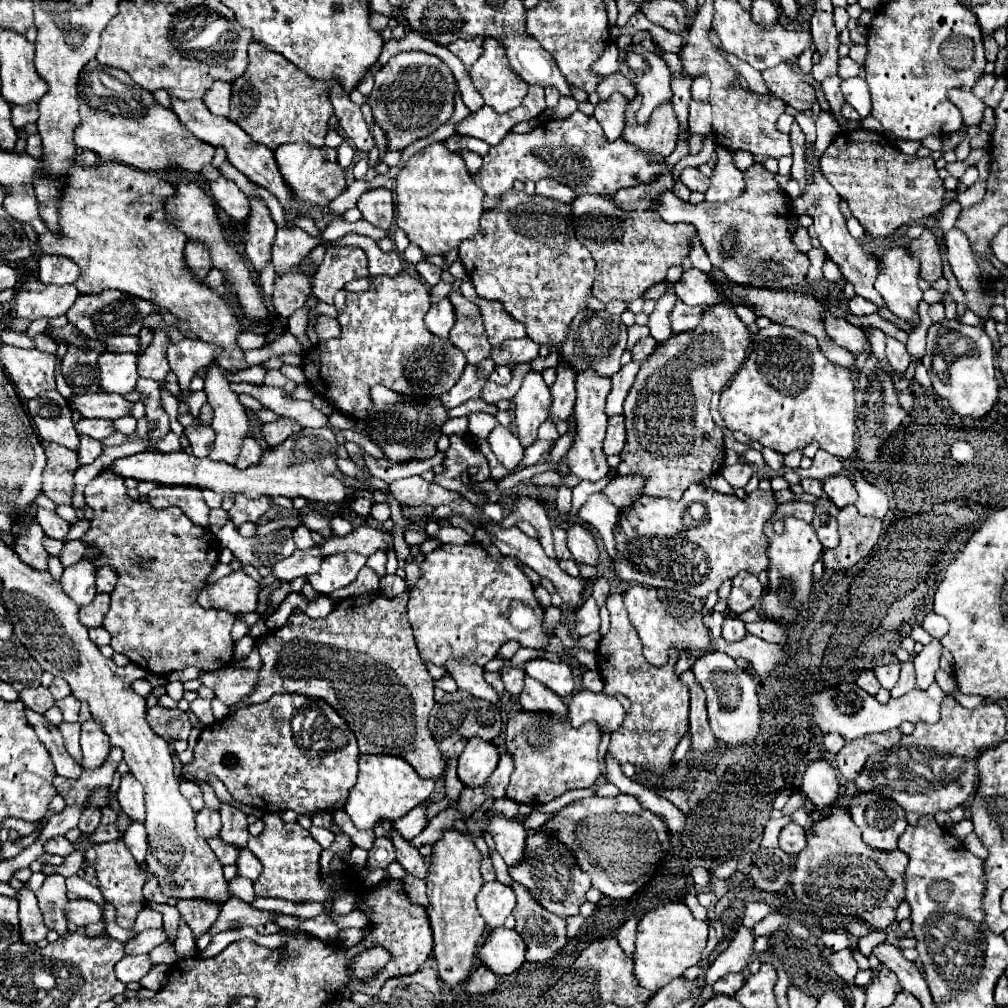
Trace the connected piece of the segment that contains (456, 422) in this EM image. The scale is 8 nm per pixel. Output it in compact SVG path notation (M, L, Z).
M454 417L442 425L442 433L446 435L466 435L468 433L468 417Z

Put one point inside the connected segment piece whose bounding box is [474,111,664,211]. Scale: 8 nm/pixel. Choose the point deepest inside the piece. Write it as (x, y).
(574, 151)

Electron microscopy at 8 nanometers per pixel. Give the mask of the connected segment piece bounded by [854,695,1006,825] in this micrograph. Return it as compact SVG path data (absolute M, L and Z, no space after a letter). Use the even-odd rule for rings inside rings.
M954 697L942 699L942 717L938 723L916 723L912 735L904 735L900 745L872 755L862 773L856 777L860 793L880 793L896 801L906 811L908 825L916 825L918 817L950 811L964 805L976 785L978 755L1004 741L1006 715L996 703L984 703L976 709L962 707Z

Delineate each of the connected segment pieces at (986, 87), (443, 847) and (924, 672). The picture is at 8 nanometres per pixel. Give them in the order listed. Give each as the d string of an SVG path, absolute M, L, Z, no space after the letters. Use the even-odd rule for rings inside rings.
M984 73L984 77L981 77L980 81L974 85L972 93L974 93L976 97L984 99L986 95L990 95L990 91L992 91L992 87L994 87L994 81L996 81L996 77L994 77L992 73Z
M456 829L444 831L444 837L432 845L432 865L426 877L428 885L428 919L434 931L434 959L438 963L438 975L448 987L462 985L472 969L478 943L484 935L486 923L476 909L476 895L484 881L480 875L482 855L476 851L472 839Z
M934 639L930 645L926 645L916 657L914 657L914 667L916 667L916 685L918 689L928 689L936 679L936 671L940 669L938 659L940 659L940 641Z

